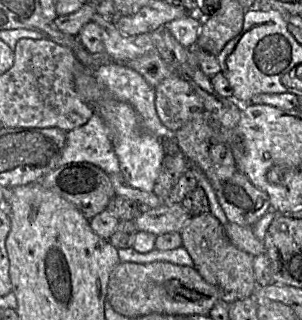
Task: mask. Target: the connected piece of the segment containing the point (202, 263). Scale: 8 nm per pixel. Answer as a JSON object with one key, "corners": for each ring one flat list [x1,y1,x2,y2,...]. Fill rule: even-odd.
{"corners":[[212,214,191,216,180,232,182,246,193,261,193,267,209,284,221,290,221,299,227,303,254,298,257,283,253,271,254,256,239,250,227,238,224,226]]}

